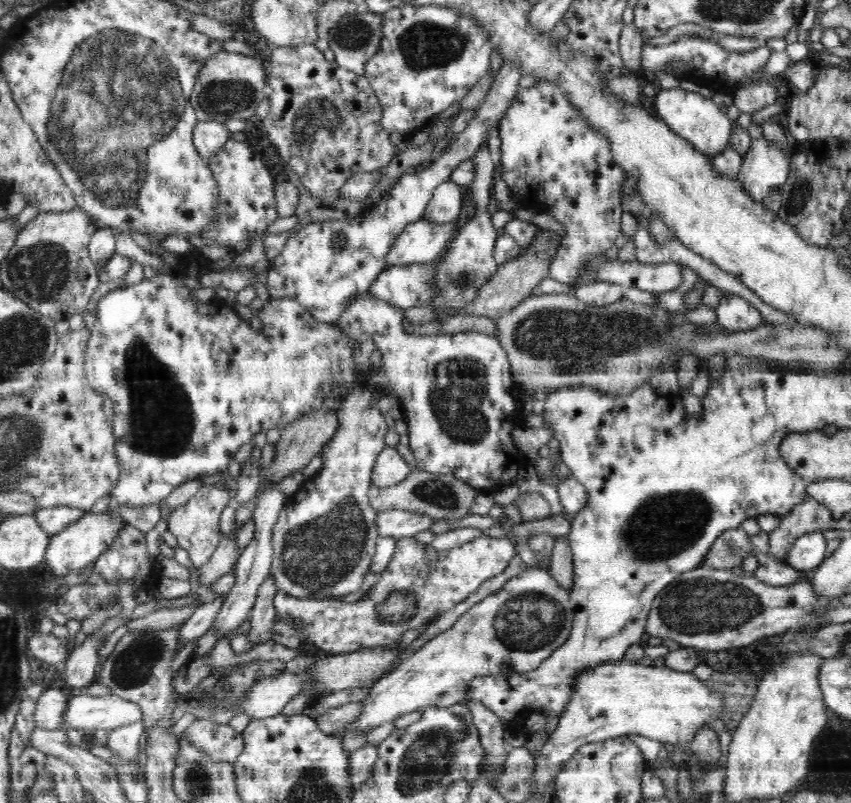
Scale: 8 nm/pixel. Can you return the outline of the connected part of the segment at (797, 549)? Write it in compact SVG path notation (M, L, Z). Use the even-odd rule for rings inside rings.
M808 533L796 538L792 550L788 550L786 565L809 575L825 560L826 540L823 533Z

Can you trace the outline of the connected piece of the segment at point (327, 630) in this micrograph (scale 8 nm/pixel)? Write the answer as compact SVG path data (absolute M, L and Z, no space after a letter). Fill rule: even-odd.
M486 535L476 537L452 550L435 550L431 545L418 543L414 537L397 539L394 556L380 580L369 588L368 594L359 601L347 603L336 599L310 600L296 598L286 592L278 591L274 596L274 606L278 613L291 614L301 620L303 638L307 638L316 648L330 655L356 652L359 649L387 646L401 638L404 632L420 628L427 621L433 621L441 612L450 610L458 602L474 594L482 582L502 574L517 554L516 542L509 537L493 538Z

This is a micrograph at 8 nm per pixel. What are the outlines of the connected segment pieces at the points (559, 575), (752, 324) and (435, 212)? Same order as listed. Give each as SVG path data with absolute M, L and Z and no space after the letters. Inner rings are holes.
M568 534L555 538L549 572L558 585L569 592L574 584L574 558L570 551Z
M733 293L726 294L720 300L716 314L716 323L731 332L755 329L767 324L750 302Z
M446 181L438 185L424 212L423 217L435 224L448 224L464 216L461 187L454 181Z

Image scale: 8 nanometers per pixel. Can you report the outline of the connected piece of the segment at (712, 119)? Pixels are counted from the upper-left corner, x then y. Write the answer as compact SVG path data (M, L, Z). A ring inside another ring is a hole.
M678 87L672 88L672 90L662 89L656 95L655 106L660 119L700 153L713 157L730 146L731 134L733 133L732 125L734 123L726 113L722 112L721 105L716 104L712 99L706 98L698 92L687 92Z

